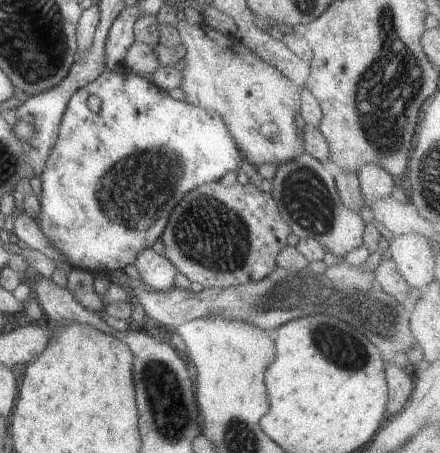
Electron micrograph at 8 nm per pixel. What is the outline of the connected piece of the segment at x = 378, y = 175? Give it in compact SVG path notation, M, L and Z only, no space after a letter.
M366 165L358 172L360 189L365 204L371 205L375 200L391 197L395 188L393 177L383 167Z

